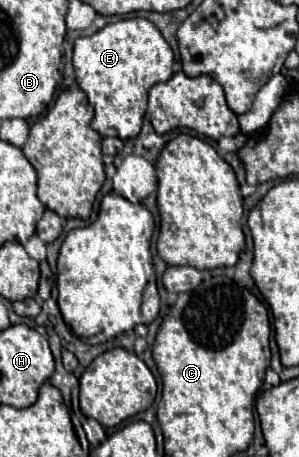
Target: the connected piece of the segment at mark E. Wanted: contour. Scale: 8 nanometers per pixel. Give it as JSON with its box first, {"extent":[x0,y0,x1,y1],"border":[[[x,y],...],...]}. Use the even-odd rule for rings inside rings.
{"extent":[73,17,175,137],"border":[[[143,17],[109,23],[91,37],[77,37],[73,43],[73,69],[77,85],[87,93],[95,109],[91,127],[101,137],[137,137],[147,109],[147,93],[155,83],[167,81],[173,75],[173,63],[175,57],[169,43]]]}

